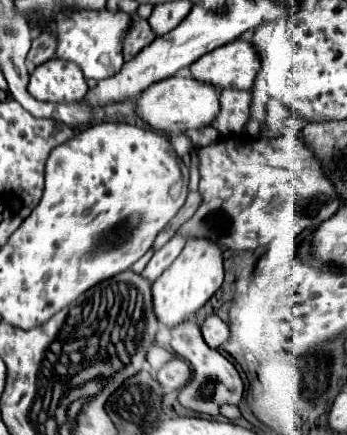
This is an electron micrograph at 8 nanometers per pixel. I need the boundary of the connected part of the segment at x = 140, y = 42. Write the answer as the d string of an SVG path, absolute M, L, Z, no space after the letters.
M133 16L133 24L129 26L129 32L125 32L125 40L123 40L125 60L131 60L133 56L137 56L137 52L143 50L153 40L155 40L155 32L151 30L149 22L139 16Z

